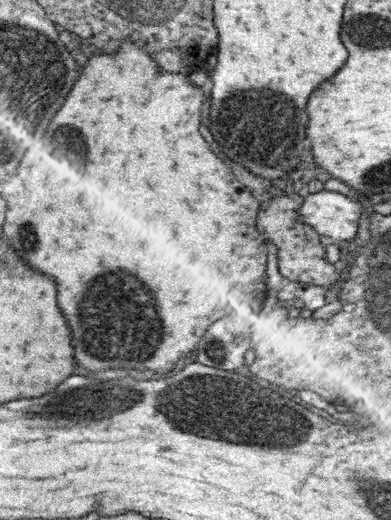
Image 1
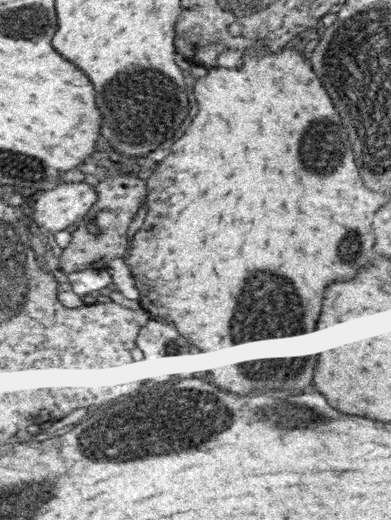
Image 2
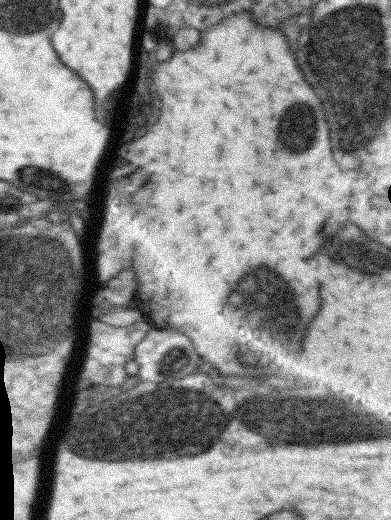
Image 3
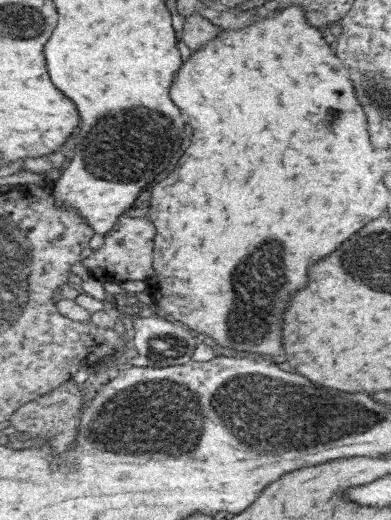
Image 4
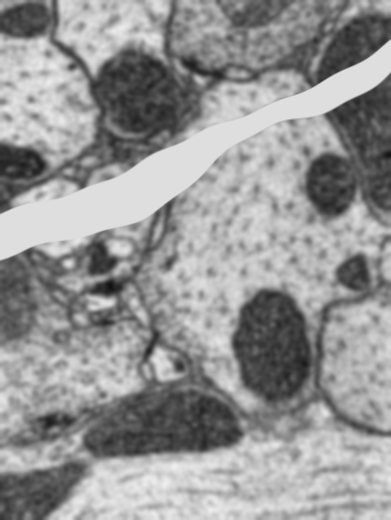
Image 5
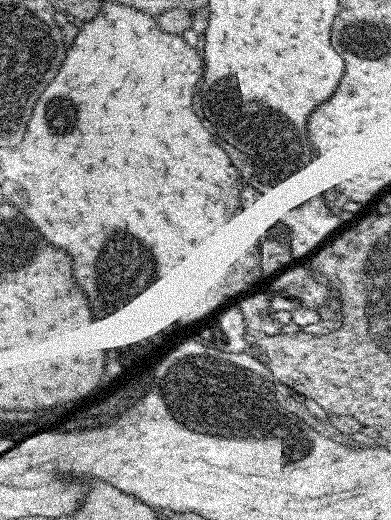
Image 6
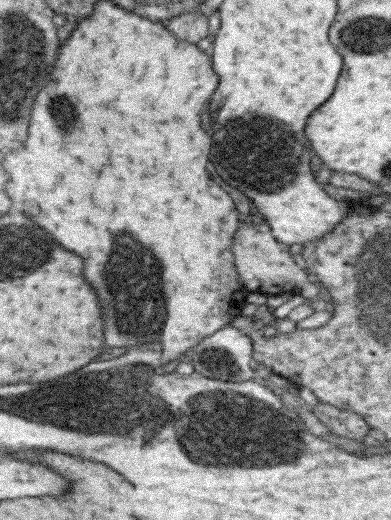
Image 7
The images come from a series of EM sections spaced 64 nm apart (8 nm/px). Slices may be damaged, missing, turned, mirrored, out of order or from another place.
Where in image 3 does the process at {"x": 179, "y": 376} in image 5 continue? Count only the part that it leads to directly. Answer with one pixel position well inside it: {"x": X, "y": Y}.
{"x": 166, "y": 356}

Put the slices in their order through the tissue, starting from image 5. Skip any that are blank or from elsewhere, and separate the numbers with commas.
5, 2, 1, 3, 6, 7, 4

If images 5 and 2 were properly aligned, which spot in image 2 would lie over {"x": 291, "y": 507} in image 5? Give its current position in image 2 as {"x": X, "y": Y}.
{"x": 280, "y": 490}

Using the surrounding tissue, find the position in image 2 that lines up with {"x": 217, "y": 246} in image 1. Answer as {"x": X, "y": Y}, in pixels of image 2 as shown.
{"x": 184, "y": 225}

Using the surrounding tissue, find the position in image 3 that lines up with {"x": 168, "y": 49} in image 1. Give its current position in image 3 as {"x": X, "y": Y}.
{"x": 192, "y": 33}

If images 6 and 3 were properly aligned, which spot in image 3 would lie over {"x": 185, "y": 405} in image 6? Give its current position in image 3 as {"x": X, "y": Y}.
{"x": 198, "y": 434}

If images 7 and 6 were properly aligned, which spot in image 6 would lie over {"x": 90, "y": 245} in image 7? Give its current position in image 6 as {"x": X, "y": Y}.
{"x": 81, "y": 234}

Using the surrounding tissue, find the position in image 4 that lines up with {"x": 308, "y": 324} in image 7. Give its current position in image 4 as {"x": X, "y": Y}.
{"x": 78, "y": 311}

